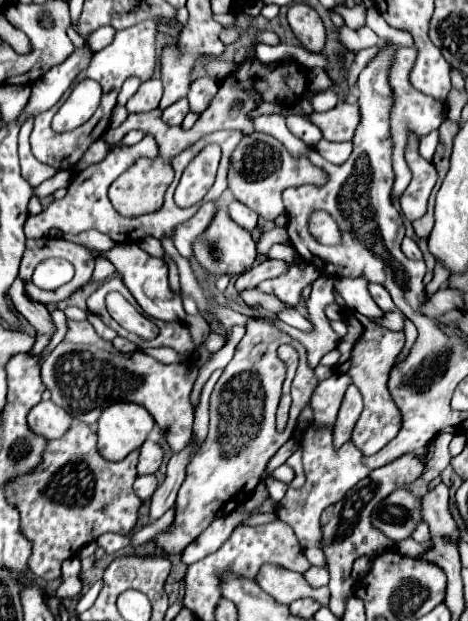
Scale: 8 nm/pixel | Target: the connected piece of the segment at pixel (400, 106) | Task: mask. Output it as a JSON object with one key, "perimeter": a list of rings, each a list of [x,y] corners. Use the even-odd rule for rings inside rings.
{"perimeter":[[[415,47],[397,49],[395,61],[393,61],[393,67],[391,67],[391,75],[389,75],[393,93],[395,93],[395,103],[393,103],[393,111],[391,111],[391,139],[395,143],[395,147],[393,147],[393,169],[395,169],[393,195],[401,195],[405,191],[405,187],[409,185],[409,181],[411,181],[411,169],[407,167],[407,161],[405,161],[407,137],[415,133],[415,135],[419,135],[419,139],[423,139],[423,135],[429,135],[431,131],[439,129],[441,121],[445,121],[445,105],[435,101],[429,95],[423,95],[409,81],[409,71],[411,71],[411,67],[415,63],[415,55],[417,55]]]}

